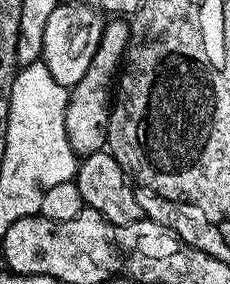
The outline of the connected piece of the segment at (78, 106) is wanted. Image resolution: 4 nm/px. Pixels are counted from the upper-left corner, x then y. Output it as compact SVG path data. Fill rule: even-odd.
M112 18L100 30L100 41L96 47L94 58L82 78L70 89L66 96L62 124L63 135L70 142L77 157L83 158L101 151L108 143L108 126L110 123L110 109L114 104L114 85L118 80L118 73L122 68L125 52L128 51L128 33L130 24L124 18Z

